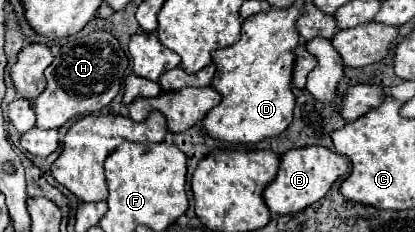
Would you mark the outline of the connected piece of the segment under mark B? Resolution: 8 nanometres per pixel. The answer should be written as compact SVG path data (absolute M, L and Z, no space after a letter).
M304 146L296 150L288 150L280 158L280 168L272 184L264 190L264 202L270 208L270 212L276 214L296 214L310 204L322 200L330 186L344 176L348 170L348 162L342 154L336 154L324 146Z

